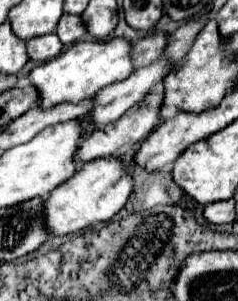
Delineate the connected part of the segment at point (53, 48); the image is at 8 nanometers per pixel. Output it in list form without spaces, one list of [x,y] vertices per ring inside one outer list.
[[[49,33],[49,35],[41,35],[41,37],[35,37],[27,43],[27,53],[29,53],[29,59],[31,61],[49,61],[53,57],[57,57],[61,53],[63,45],[59,41],[59,37],[55,33]]]

